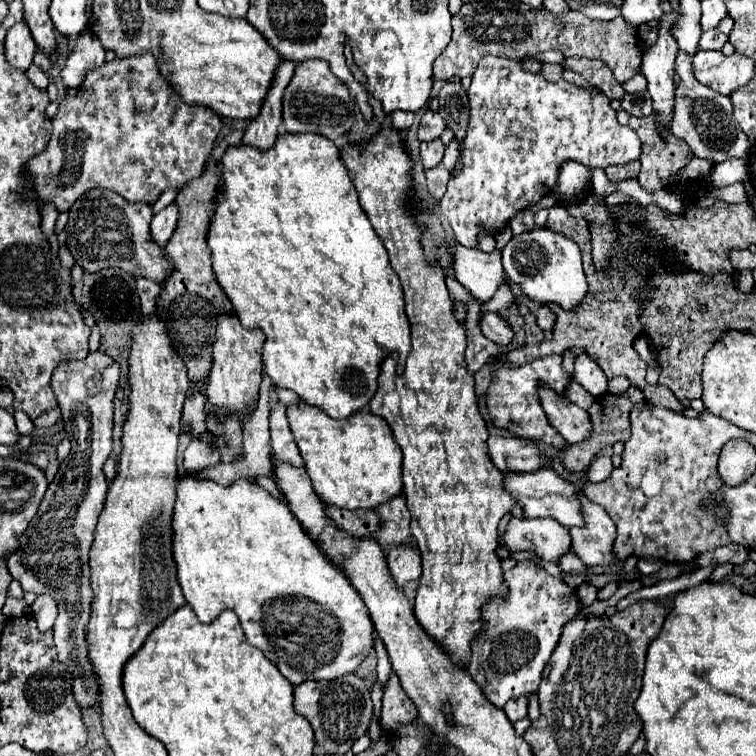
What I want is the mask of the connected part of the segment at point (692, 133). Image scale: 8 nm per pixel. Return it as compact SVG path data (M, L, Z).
M690 71L684 73L684 79L674 89L674 117L670 123L670 131L684 139L696 157L708 157L714 163L734 159L734 157L746 157L750 149L750 141L736 125L736 119L732 115L732 103L730 97L724 97L708 87L704 87Z

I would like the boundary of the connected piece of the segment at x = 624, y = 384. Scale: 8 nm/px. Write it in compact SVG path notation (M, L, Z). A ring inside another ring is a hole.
M612 377L608 381L608 393L612 395L618 395L618 393L626 393L626 389L630 387L630 381L628 377Z

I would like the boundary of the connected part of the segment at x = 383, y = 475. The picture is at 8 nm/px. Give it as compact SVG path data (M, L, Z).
M304 401L288 407L286 415L312 487L324 503L342 509L374 509L402 491L402 451L382 417L360 411L346 419L332 419Z

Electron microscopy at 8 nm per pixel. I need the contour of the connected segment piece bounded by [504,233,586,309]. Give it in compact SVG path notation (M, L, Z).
M550 233L550 243L554 243L554 251L556 253L556 269L534 269L532 273L522 273L522 269L504 269L506 271L506 277L514 283L514 285L520 285L522 291L534 299L534 301L540 301L540 303L558 303L560 307L564 309L574 309L586 295L586 277L584 277L584 271L582 271L582 259L580 259L580 249L574 241L570 241L568 237L564 235L558 235L558 233Z

